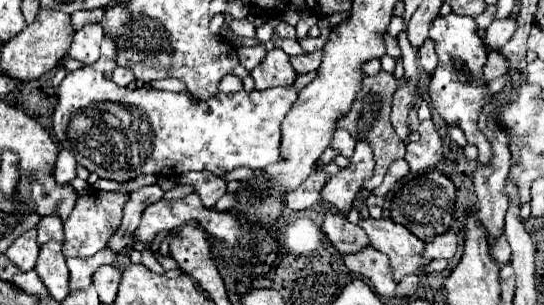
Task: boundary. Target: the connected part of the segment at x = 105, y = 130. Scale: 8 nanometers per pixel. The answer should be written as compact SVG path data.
M107 35L101 42L99 61L67 73L57 89L57 103L53 111L53 131L59 145L73 153L79 165L97 173L101 179L125 183L139 175L183 175L189 171L211 171L223 175L237 167L265 169L279 161L281 131L279 125L287 111L293 107L297 93L293 87L275 87L265 91L237 91L231 95L217 93L215 97L199 103L189 103L187 93L171 93L157 89L125 89L115 85L111 73L115 69L115 45Z

